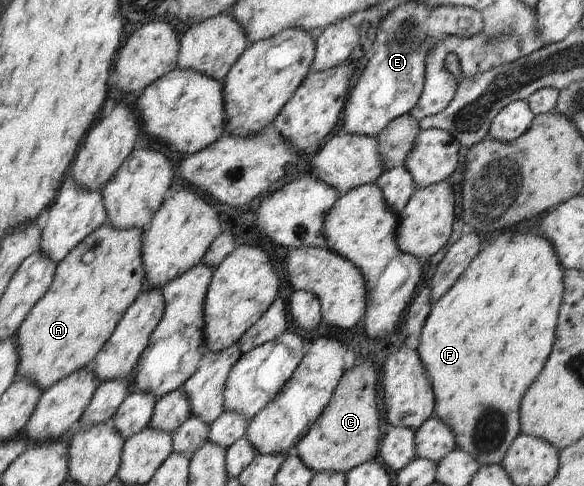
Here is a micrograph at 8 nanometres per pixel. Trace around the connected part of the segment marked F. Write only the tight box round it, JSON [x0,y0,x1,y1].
[415,229,565,465]

